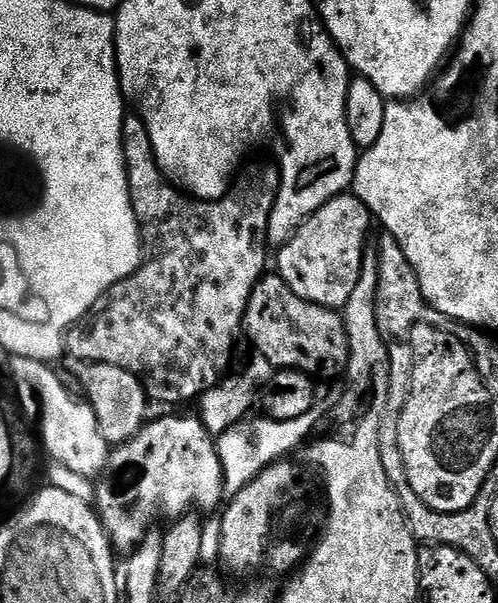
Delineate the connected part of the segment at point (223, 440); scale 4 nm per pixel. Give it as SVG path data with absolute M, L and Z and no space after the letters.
M313 409L305 415L287 420L262 419L250 432L244 426L230 428L216 439L221 469L225 480L226 495L233 495L243 489L262 470L284 459L287 452L301 445L307 434L316 426L319 420L319 410Z

